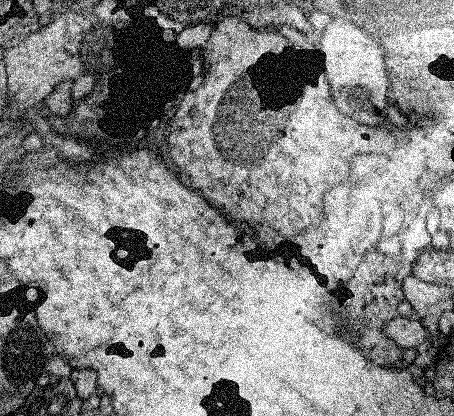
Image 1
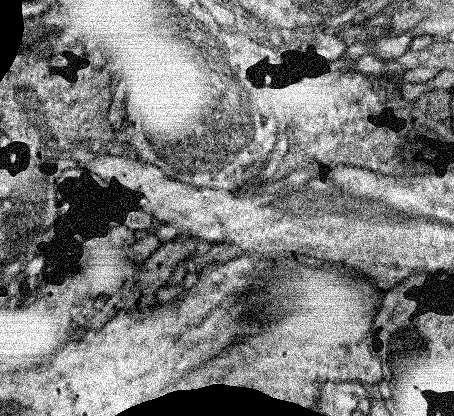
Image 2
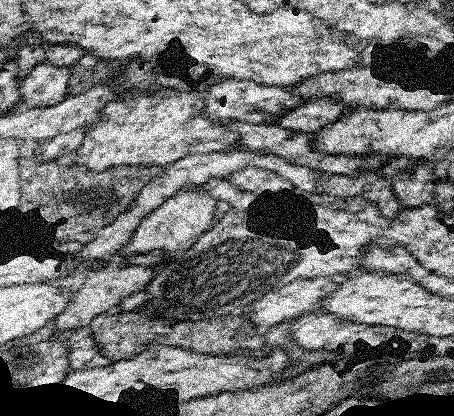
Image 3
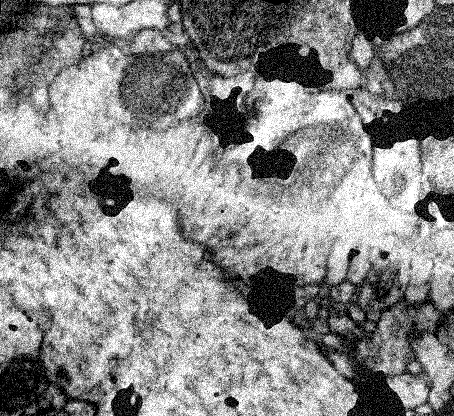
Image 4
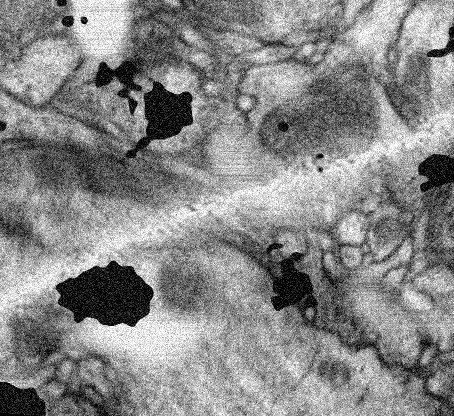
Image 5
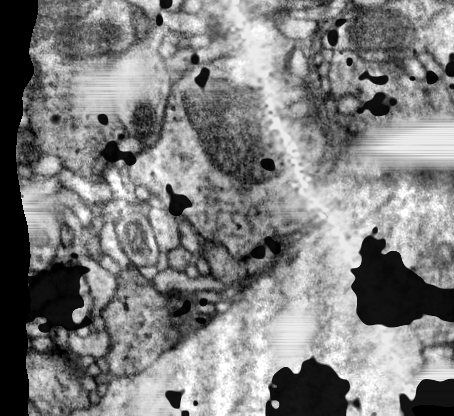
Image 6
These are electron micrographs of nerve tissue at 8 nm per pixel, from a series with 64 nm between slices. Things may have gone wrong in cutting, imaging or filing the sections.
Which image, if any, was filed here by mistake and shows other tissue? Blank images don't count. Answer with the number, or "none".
3

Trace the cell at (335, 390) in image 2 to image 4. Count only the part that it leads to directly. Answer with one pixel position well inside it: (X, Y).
(81, 414)

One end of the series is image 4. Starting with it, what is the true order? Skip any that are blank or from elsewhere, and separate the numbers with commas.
4, 1, 6, 5, 2

